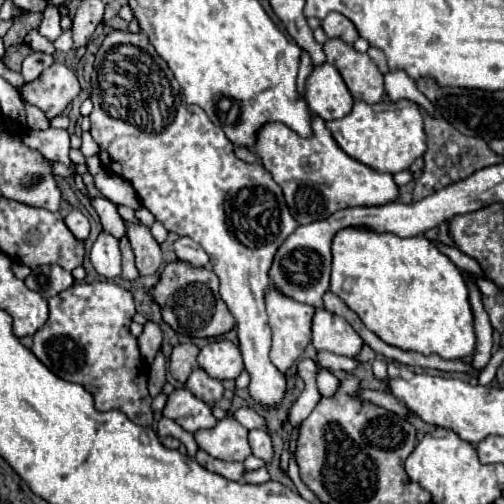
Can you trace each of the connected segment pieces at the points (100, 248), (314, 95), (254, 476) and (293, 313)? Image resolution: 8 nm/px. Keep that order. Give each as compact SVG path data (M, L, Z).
M102 231L90 251L90 261L100 277L110 279L110 281L118 279L122 275L118 239L114 239L110 233Z
M330 63L314 65L306 79L306 97L310 111L324 121L342 119L354 103L344 79Z
M260 467L260 469L246 471L246 473L244 473L244 481L246 481L246 483L264 483L264 481L268 481L268 479L270 479L270 475L268 475L266 467Z
M268 287L266 293L266 311L268 311L268 323L272 329L272 351L270 359L272 363L286 373L304 353L306 345L310 343L310 331L312 331L312 317L314 317L314 307L306 303L296 303L282 293L278 293L274 287Z

